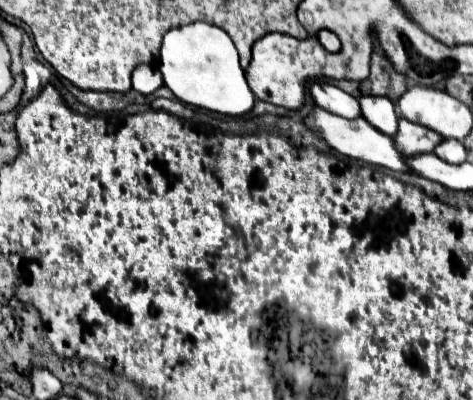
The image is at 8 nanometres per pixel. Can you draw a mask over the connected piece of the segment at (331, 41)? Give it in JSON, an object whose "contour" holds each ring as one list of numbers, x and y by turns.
{"contour":[[321,30,317,36,319,36,319,42,321,42,321,46,325,50,329,50,329,52,339,52,341,50,341,42,339,42,339,38,333,32]]}

